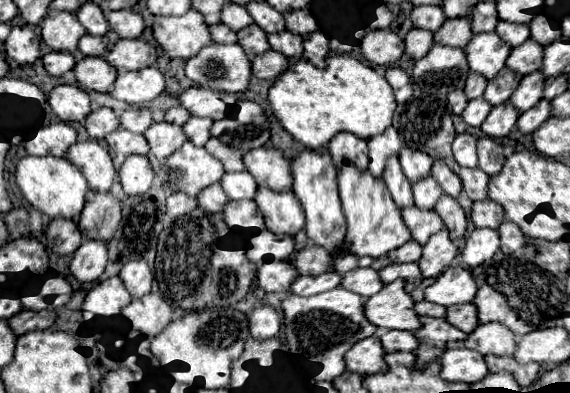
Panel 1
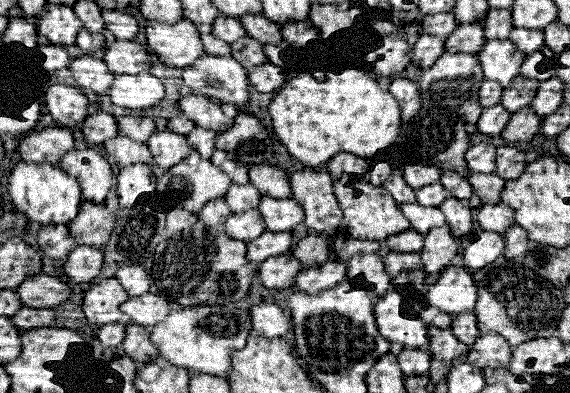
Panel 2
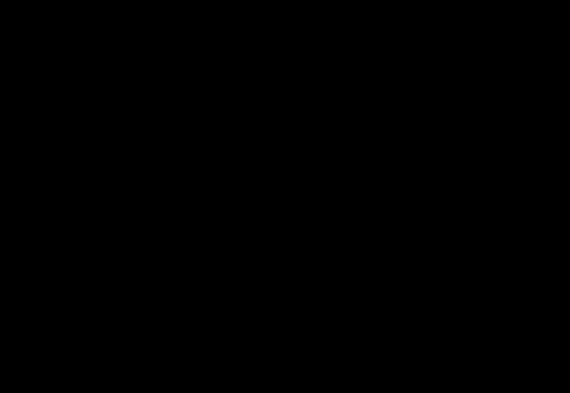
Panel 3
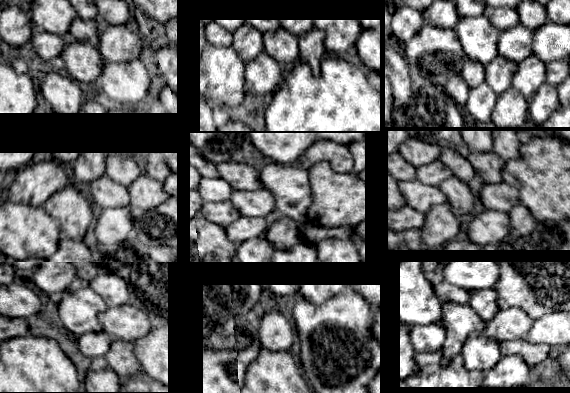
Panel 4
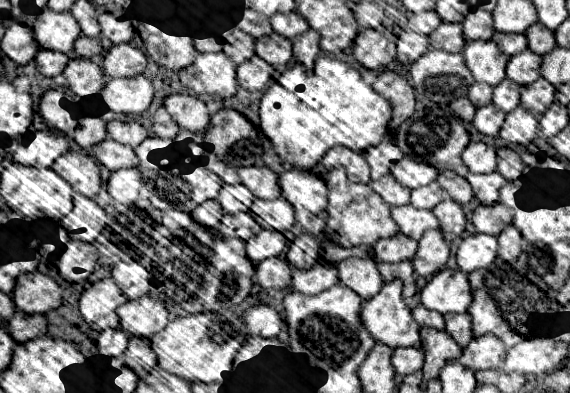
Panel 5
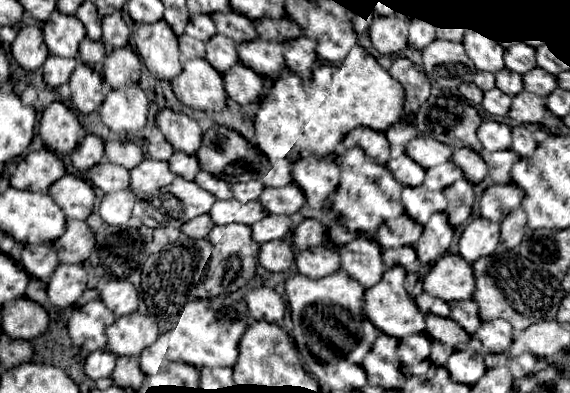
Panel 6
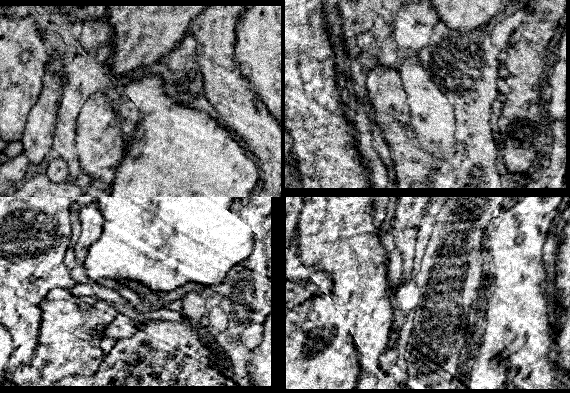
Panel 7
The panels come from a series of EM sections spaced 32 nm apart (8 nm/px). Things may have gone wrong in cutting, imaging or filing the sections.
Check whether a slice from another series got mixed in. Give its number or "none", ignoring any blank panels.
7

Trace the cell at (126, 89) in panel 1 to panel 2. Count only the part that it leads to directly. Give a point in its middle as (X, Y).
(133, 91)

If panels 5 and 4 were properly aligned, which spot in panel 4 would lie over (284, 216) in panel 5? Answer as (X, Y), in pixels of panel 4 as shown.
(262, 204)

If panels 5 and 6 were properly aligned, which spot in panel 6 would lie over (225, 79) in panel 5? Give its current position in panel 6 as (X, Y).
(215, 91)

